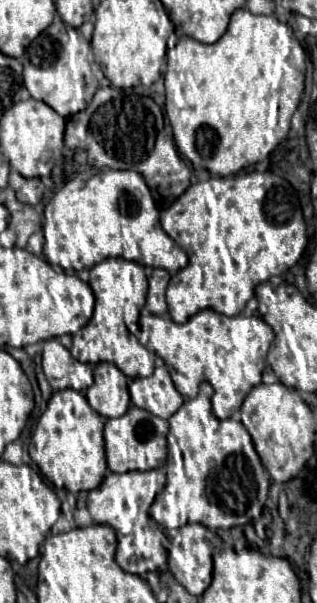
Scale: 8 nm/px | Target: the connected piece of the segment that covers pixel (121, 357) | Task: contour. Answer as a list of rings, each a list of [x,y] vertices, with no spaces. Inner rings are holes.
[[[112,257],[90,269],[88,283],[94,291],[96,307],[88,325],[72,336],[72,357],[83,363],[114,363],[128,377],[150,377],[150,373],[154,371],[154,353],[142,347],[134,335],[138,329],[138,313],[146,303],[148,289],[144,265],[126,261],[122,257]],[[122,301],[126,303],[122,305]]]

